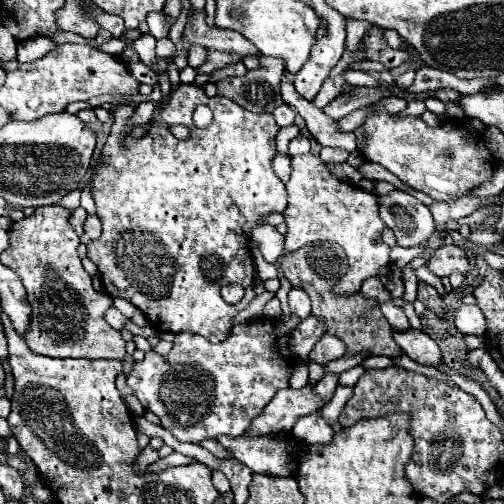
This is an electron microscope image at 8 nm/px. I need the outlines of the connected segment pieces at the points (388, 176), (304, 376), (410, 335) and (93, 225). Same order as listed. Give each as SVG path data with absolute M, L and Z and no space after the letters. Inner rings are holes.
M364 161L364 163L359 167L358 171L368 179L376 181L388 181L392 183L397 189L404 190L410 195L414 196L416 199L421 200L423 203L428 203L430 196L412 189L406 184L402 183L395 175L390 173L387 169L382 167L380 164L372 163L370 161Z
M298 363L294 369L294 377L290 381L290 387L302 389L306 385L308 385L308 367L306 367L306 363Z
M408 329L402 333L394 331L394 339L402 347L402 351L420 365L438 367L444 363L436 341L430 339L424 331L416 331L416 329Z
M88 215L88 219L84 221L84 233L86 233L92 241L100 239L100 219L98 219L96 215Z

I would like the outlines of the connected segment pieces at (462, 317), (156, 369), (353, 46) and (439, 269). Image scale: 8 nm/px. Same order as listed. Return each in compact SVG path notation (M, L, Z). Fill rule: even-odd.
M462 305L454 313L454 325L460 333L484 335L484 331L486 331L486 319L478 305Z
M296 315L290 321L258 319L254 323L234 325L228 339L210 343L196 333L178 333L168 355L148 351L128 375L128 387L144 409L152 411L164 429L178 441L202 443L218 435L238 437L248 423L260 415L278 389L288 387L288 335L300 323Z
M348 19L348 21L346 21L346 31L348 31L346 49L348 49L348 51L356 51L358 45L362 43L362 37L364 37L370 29L372 29L372 23L368 23L368 21Z
M442 245L434 257L430 259L430 269L438 275L438 277L446 277L452 271L462 271L468 273L468 259L464 255L464 251L456 245Z

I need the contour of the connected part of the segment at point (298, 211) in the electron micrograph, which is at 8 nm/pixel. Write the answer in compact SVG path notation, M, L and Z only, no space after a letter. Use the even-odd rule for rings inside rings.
M306 153L292 157L292 173L286 183L288 205L284 221L288 225L286 251L296 251L312 241L334 241L348 255L348 273L342 275L332 287L338 295L358 293L364 279L378 277L390 265L390 247L382 241L384 223L378 217L378 197L348 181L338 179L320 157Z

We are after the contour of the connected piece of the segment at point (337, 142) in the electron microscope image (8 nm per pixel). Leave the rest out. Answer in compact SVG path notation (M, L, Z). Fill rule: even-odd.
M282 79L282 99L304 117L308 131L316 137L320 145L340 147L350 153L356 149L352 133L340 133L336 121L326 117L322 109L316 109L310 101L300 99L300 95L296 95L296 89L292 87L292 83L288 83L288 79Z

